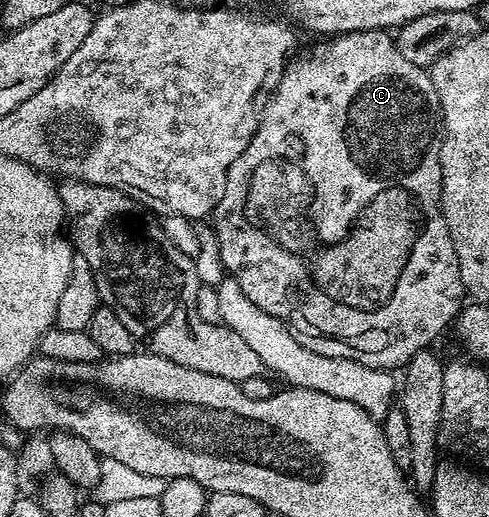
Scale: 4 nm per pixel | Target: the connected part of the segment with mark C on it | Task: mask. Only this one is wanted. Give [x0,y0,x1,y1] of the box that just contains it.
[211,31,465,493]

